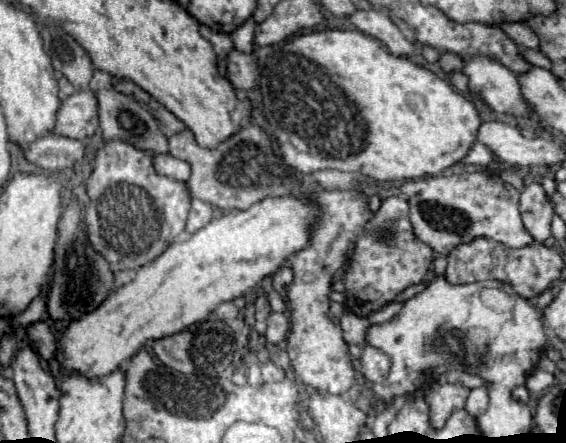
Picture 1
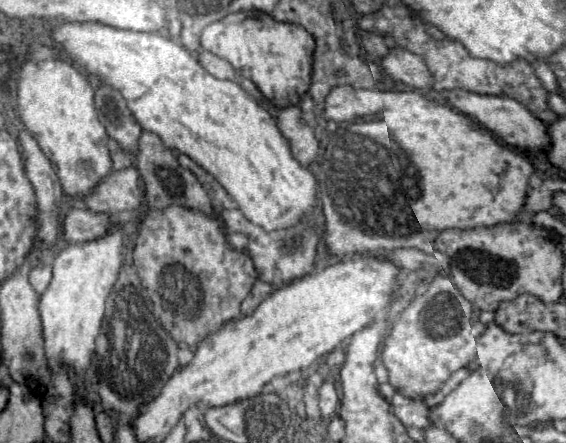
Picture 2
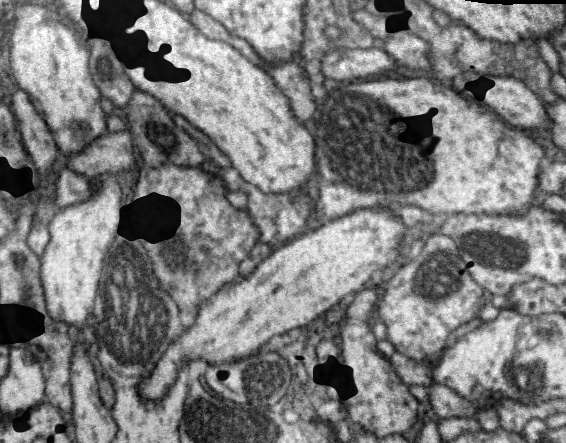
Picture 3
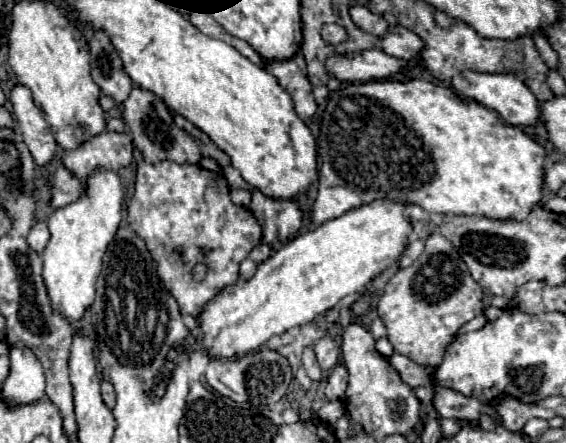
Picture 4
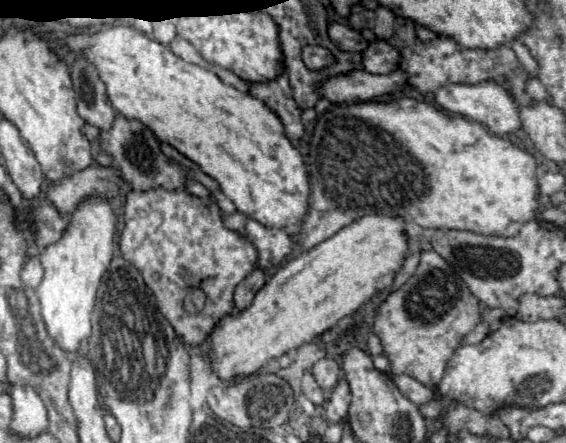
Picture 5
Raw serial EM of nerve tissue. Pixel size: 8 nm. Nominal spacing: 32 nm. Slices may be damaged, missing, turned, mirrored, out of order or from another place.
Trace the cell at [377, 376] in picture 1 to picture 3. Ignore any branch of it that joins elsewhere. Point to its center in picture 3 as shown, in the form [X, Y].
[446, 403]

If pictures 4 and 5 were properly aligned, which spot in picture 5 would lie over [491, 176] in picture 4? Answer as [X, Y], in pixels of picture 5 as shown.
[481, 188]

